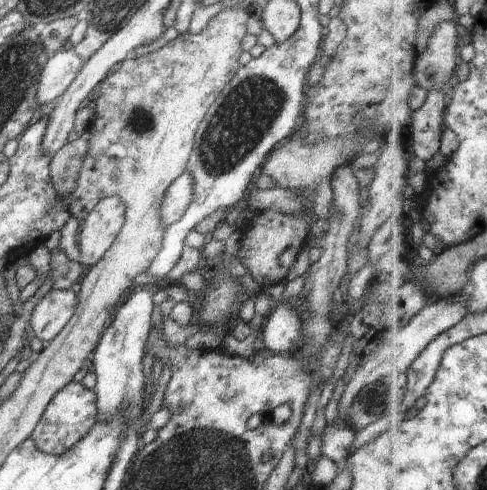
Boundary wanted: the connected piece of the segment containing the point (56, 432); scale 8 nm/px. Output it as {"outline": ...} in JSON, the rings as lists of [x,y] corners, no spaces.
{"outline":[[[81,382],[68,383],[45,408],[31,439],[46,454],[61,455],[69,451],[89,430],[98,423],[95,390],[87,389]]]}

